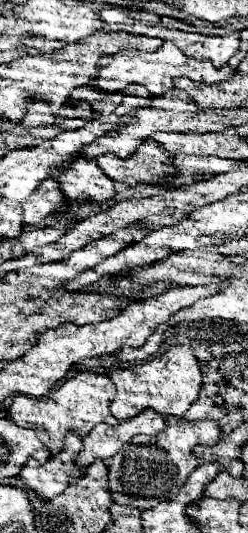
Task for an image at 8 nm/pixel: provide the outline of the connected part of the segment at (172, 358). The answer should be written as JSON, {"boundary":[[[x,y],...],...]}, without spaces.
{"boundary":[[[176,345],[170,351],[166,351],[162,357],[154,357],[142,365],[116,365],[110,369],[108,377],[116,385],[116,399],[110,405],[112,415],[118,421],[126,421],[136,417],[136,413],[144,409],[152,409],[160,415],[174,415],[182,417],[190,403],[198,399],[200,385],[202,385],[202,373],[196,357],[192,355],[190,347]]]}

